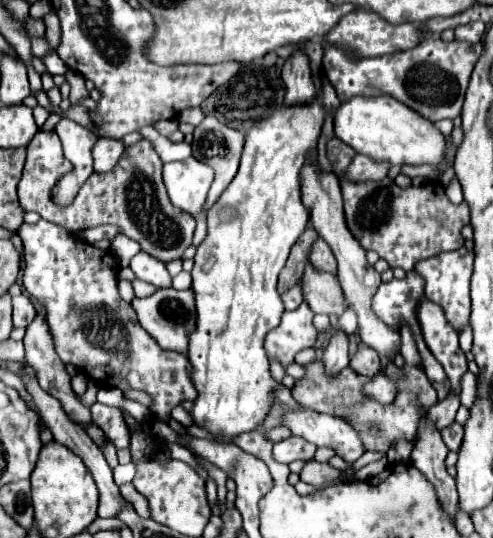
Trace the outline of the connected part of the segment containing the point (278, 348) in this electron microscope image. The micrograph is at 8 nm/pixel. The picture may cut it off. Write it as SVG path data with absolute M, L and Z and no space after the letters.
M304 303L294 311L286 311L282 323L266 335L264 349L268 359L278 361L286 369L294 363L296 353L314 347L318 331L312 325L312 317L314 313Z

